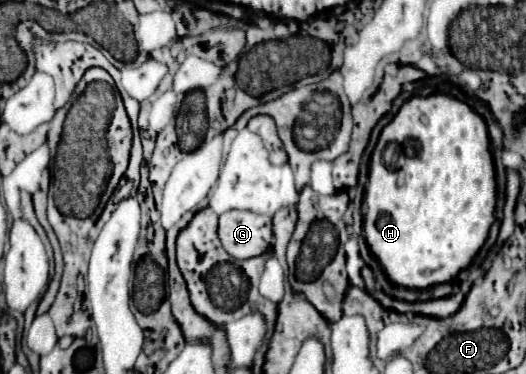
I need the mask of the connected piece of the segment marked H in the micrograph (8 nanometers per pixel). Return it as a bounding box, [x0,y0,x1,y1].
[363,93,495,289]

